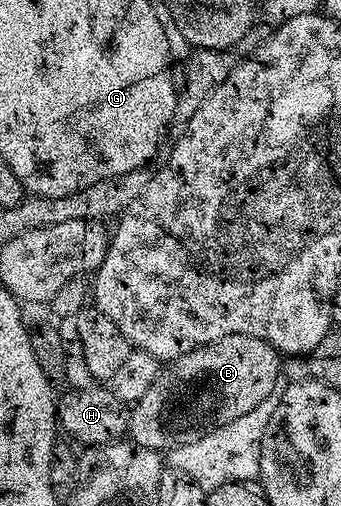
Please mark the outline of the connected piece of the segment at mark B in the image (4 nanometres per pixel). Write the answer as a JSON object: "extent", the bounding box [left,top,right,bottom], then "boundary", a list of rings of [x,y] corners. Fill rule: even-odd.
{"extent":[129,334,283,452],"boundary":[[[243,334],[220,336],[220,340],[212,340],[192,352],[184,352],[184,356],[165,363],[152,388],[148,388],[148,392],[144,392],[144,396],[140,396],[140,400],[133,403],[129,413],[129,441],[135,446],[162,452],[167,448],[192,444],[192,440],[200,440],[200,436],[224,424],[232,424],[232,420],[244,416],[244,412],[252,412],[252,408],[256,408],[260,400],[279,389],[278,373],[282,370],[282,362],[283,355],[279,354],[270,341]]]}

